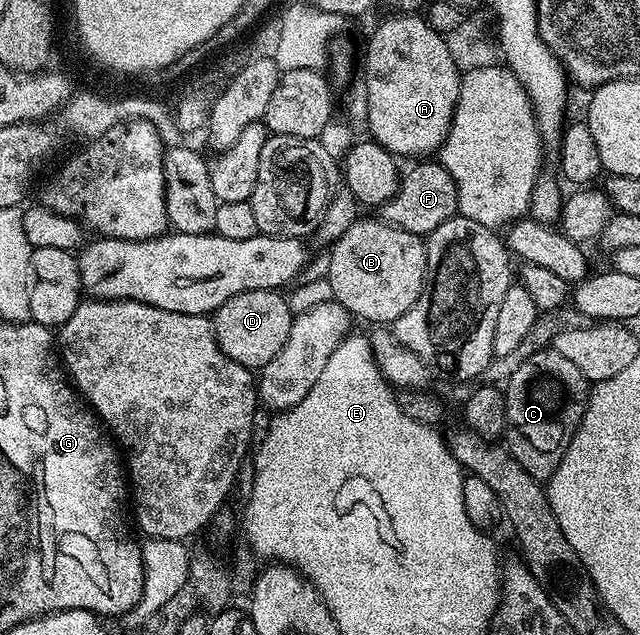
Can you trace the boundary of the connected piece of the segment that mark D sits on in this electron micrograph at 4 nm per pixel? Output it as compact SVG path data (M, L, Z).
M253 289L232 295L228 303L215 309L212 314L214 334L220 351L224 351L228 359L251 371L260 371L272 363L276 355L280 355L284 343L288 343L294 318L289 300L277 289Z

